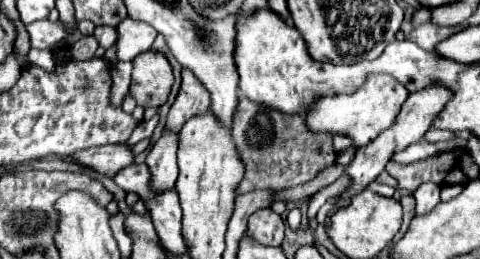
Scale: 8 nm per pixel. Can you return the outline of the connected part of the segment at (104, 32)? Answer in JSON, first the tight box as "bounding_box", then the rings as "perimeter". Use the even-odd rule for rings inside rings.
{"bounding_box":[94,26,114,44],"perimeter":[[[98,26],[96,28],[96,32],[94,32],[94,36],[96,36],[96,40],[100,42],[100,44],[114,44],[114,28],[112,26]]]}

